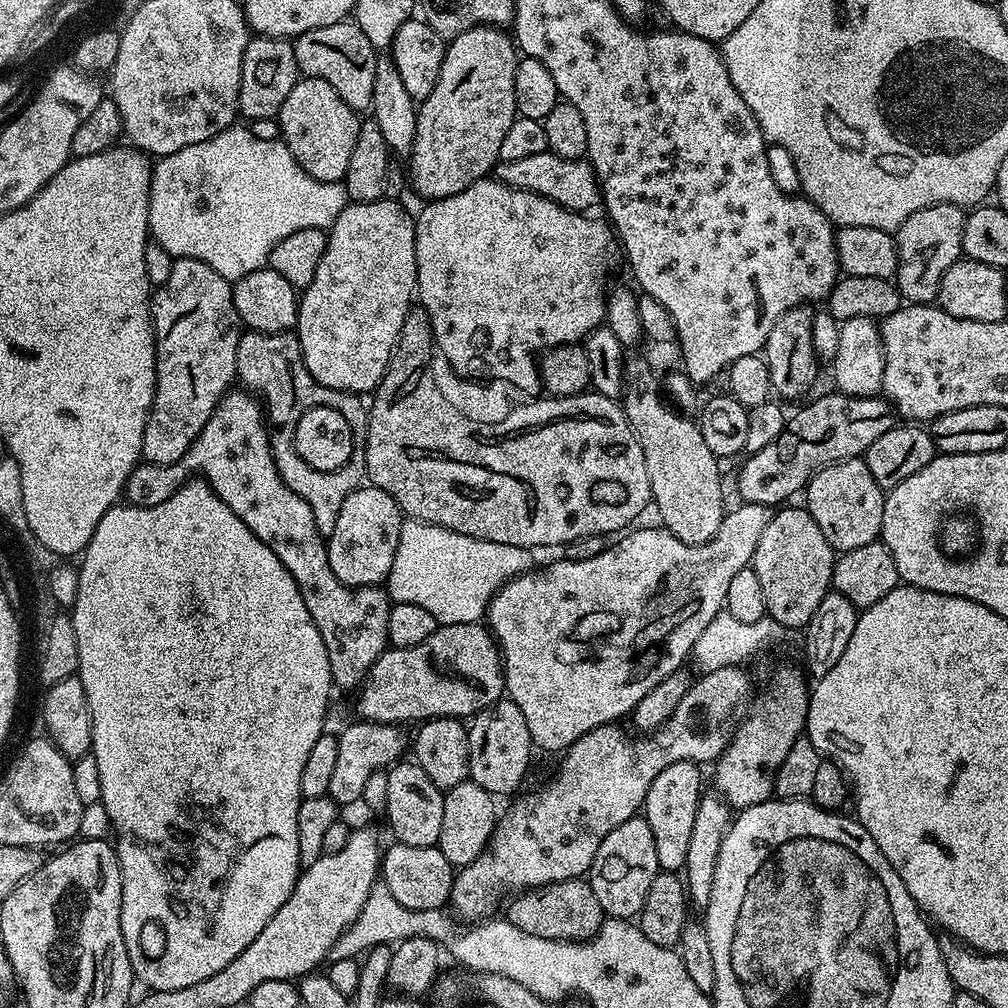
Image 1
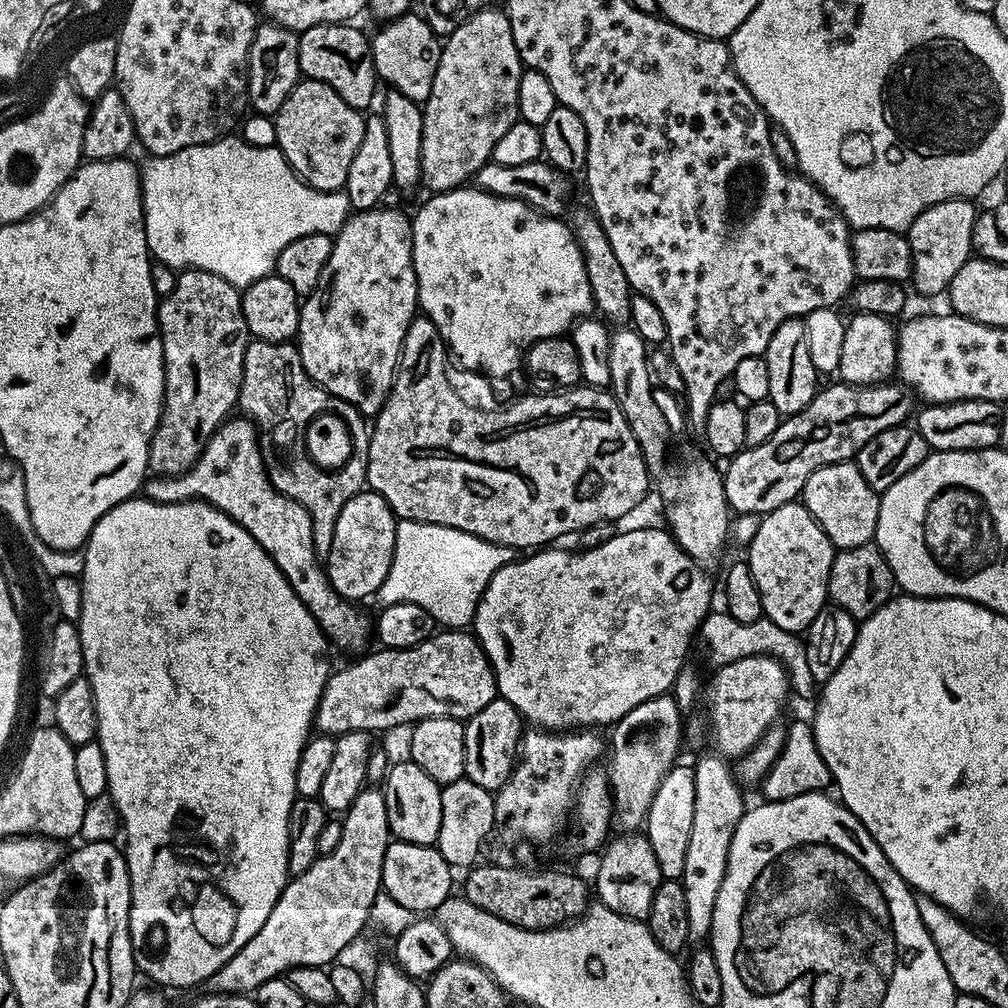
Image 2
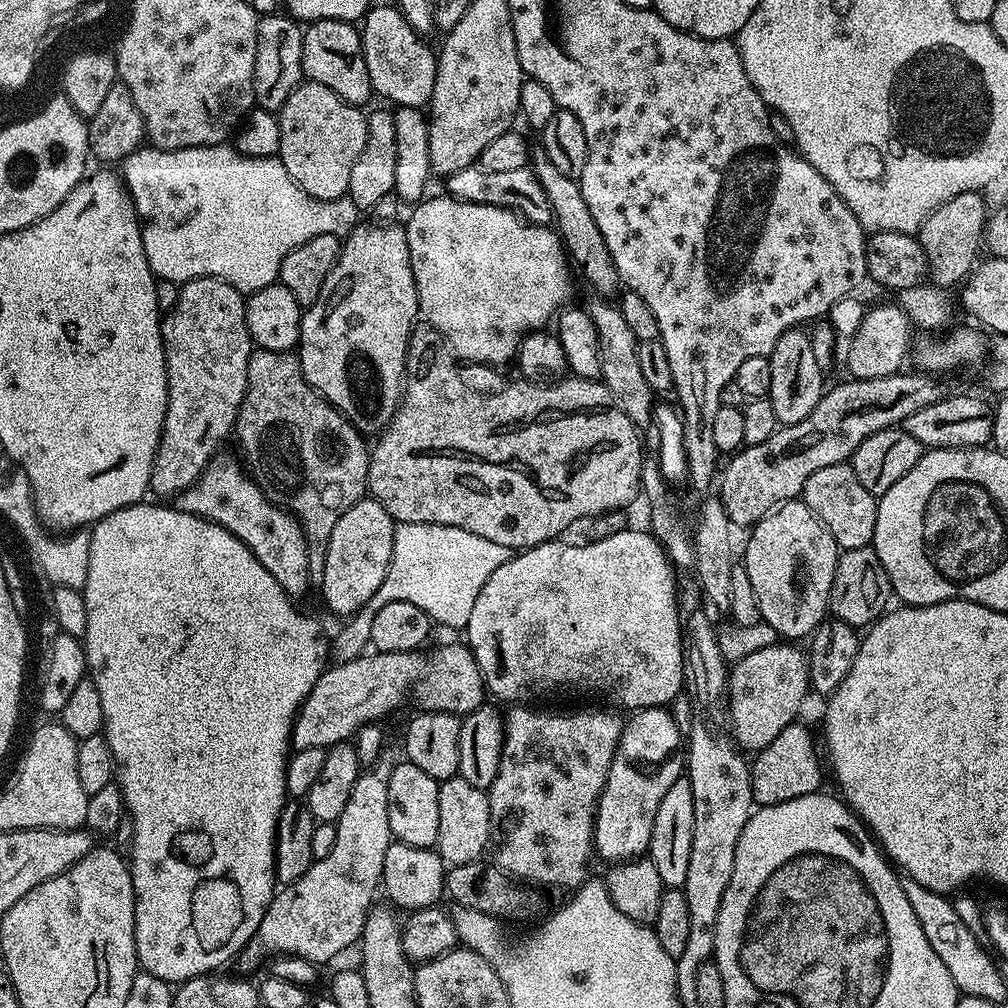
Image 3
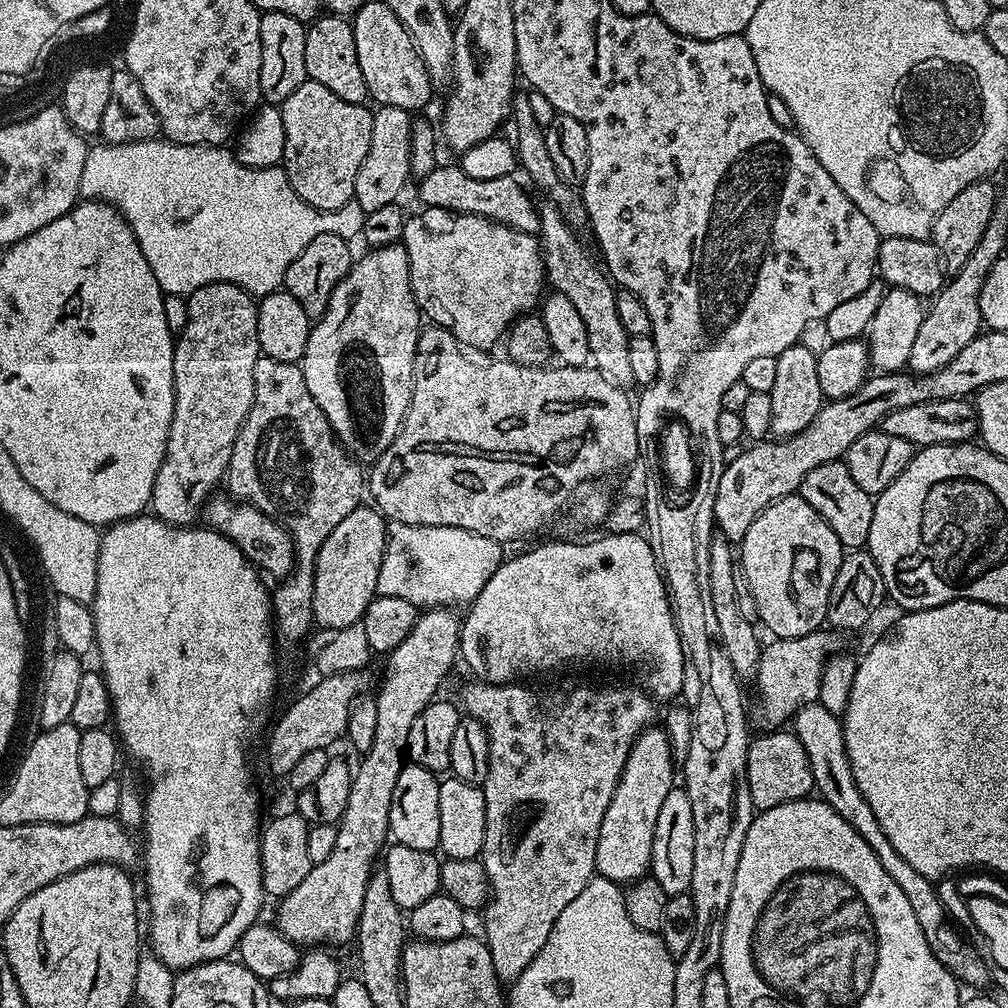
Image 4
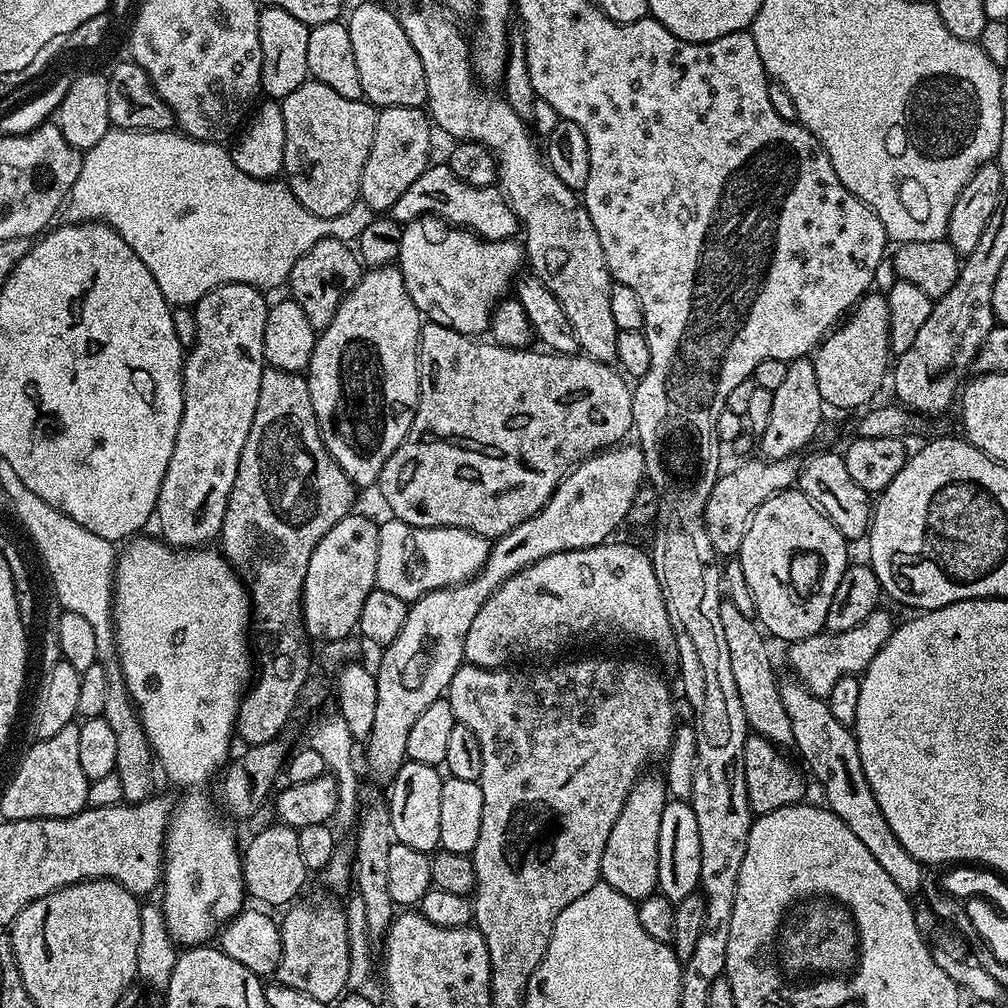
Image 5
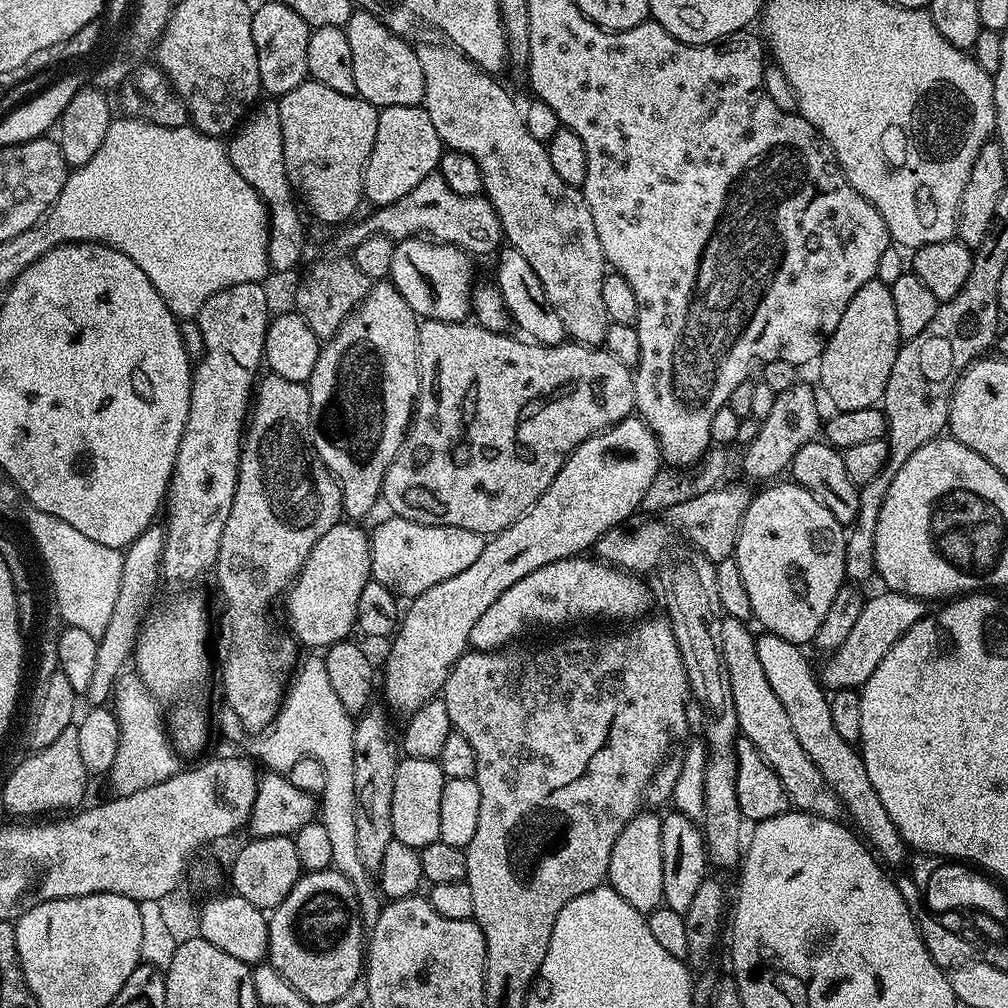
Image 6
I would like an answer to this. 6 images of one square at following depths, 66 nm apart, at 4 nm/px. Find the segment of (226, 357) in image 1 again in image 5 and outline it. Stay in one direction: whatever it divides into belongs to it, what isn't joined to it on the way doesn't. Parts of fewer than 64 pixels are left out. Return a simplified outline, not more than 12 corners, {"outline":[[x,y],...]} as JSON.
{"outline":[[269,301],[194,305],[174,454],[154,513],[174,548],[219,537],[258,410]]}

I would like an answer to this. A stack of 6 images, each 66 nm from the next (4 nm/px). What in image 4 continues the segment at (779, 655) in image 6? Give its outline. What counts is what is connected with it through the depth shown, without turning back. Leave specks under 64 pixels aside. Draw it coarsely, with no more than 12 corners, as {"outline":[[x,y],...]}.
{"outline":[[819,702],[790,728],[812,782],[878,854],[926,942],[976,990],[989,965],[948,925],[937,885],[890,846],[854,782],[844,725]]}

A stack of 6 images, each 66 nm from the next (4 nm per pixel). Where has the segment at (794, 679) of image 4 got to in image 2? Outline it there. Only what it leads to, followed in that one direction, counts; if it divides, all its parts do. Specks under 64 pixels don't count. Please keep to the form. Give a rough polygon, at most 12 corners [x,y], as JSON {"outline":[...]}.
{"outline":[[773,656],[719,665],[708,716],[719,751],[745,756],[790,696]]}

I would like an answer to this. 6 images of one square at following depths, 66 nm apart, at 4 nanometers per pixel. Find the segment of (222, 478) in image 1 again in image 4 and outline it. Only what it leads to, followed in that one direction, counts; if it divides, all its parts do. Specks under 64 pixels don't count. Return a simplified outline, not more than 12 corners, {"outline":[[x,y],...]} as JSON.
{"outline":[[231,495],[202,509],[261,573],[292,575],[296,548],[278,521]]}

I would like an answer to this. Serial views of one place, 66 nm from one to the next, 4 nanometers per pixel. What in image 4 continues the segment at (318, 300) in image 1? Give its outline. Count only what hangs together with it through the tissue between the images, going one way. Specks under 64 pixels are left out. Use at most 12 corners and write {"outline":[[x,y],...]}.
{"outline":[[399,242],[334,286],[299,362],[371,466],[412,401],[422,313]]}

